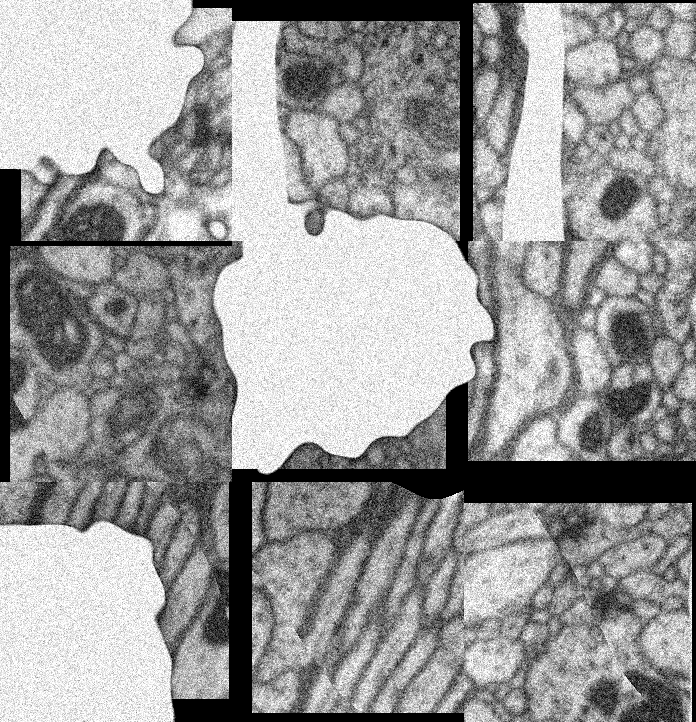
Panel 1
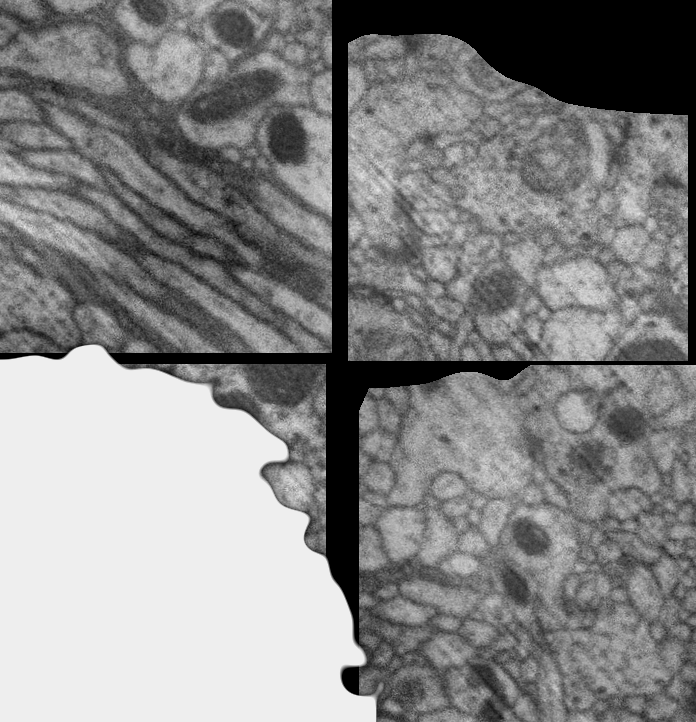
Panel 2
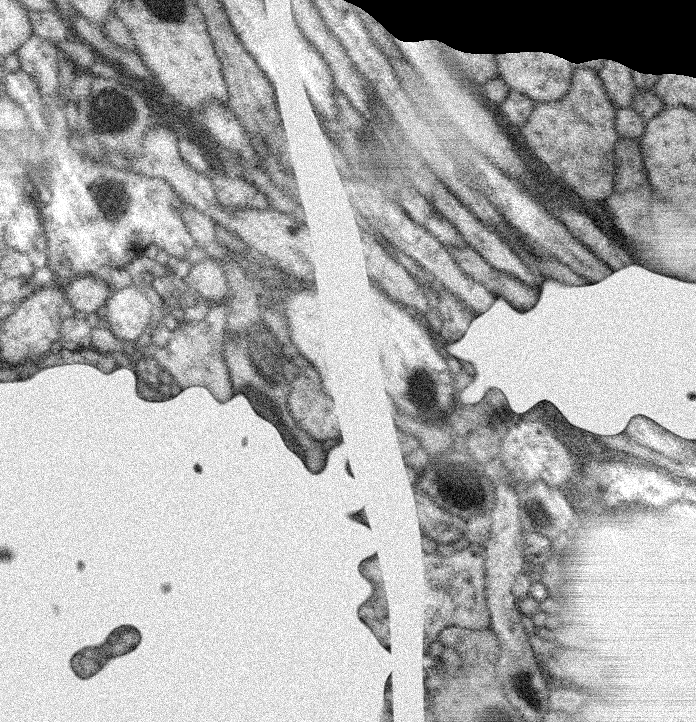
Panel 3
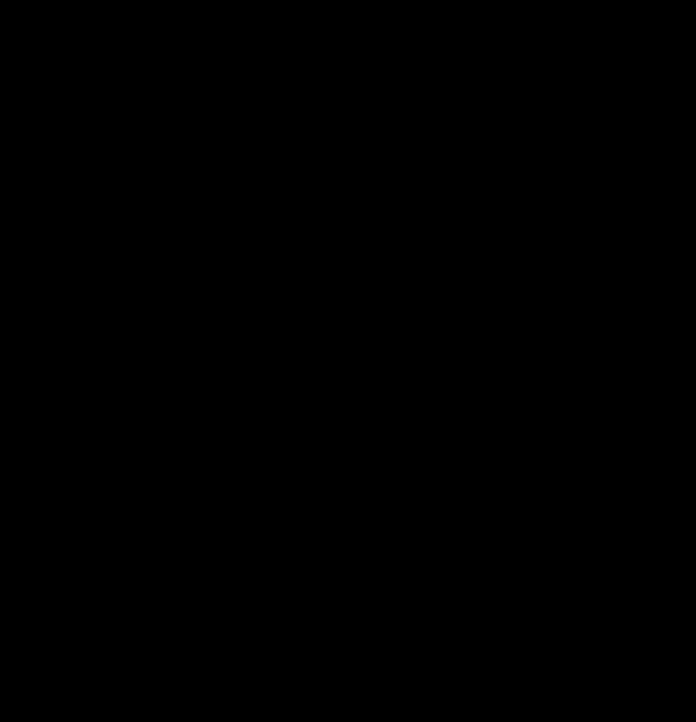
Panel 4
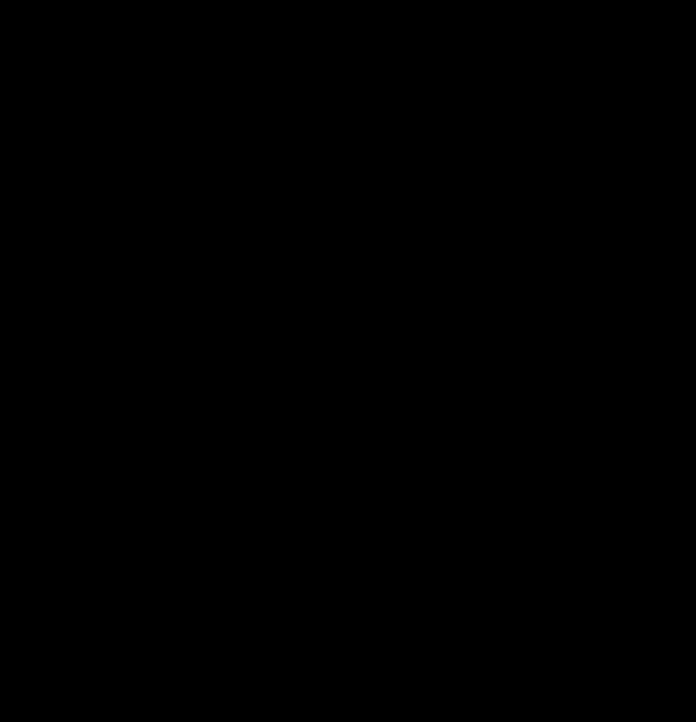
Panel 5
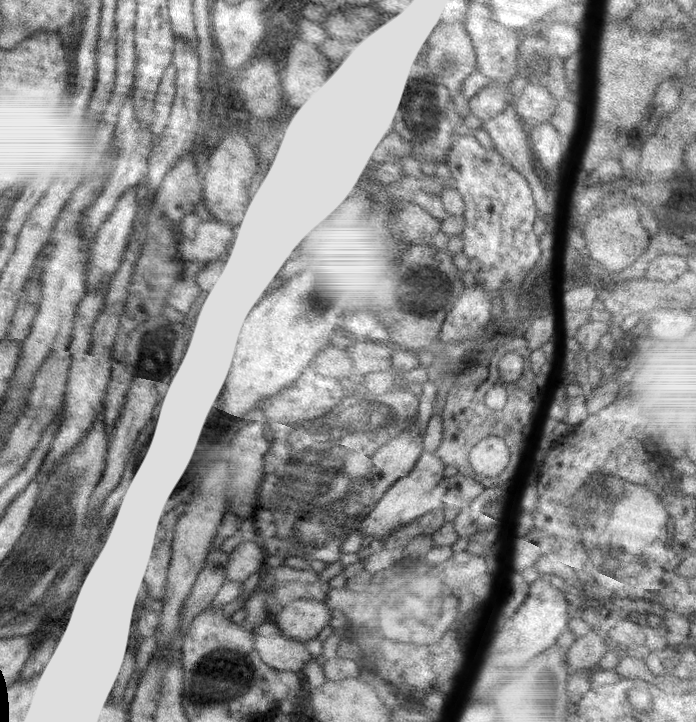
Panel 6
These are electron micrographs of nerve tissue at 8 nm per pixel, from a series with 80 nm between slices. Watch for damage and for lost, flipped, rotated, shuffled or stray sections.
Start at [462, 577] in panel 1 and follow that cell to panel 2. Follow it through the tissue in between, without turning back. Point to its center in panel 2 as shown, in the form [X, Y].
[27, 134]

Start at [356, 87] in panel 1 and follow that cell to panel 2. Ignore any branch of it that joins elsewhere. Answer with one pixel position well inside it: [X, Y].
[525, 258]

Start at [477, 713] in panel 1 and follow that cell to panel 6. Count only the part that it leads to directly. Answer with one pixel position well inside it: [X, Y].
[279, 653]

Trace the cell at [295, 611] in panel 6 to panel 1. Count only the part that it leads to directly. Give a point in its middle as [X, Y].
[496, 661]

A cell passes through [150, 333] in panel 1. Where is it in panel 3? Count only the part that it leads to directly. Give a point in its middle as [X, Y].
[437, 525]

